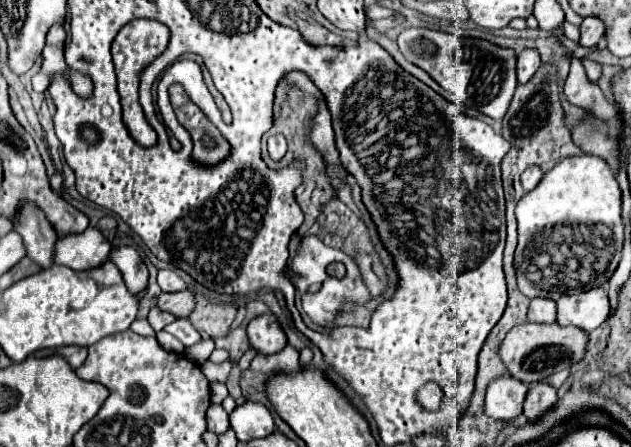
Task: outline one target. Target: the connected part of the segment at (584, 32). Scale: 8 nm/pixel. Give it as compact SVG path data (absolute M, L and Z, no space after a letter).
M586 17L582 21L582 25L580 25L580 39L578 39L578 43L582 47L596 47L602 35L604 35L602 21L594 19L594 17Z

